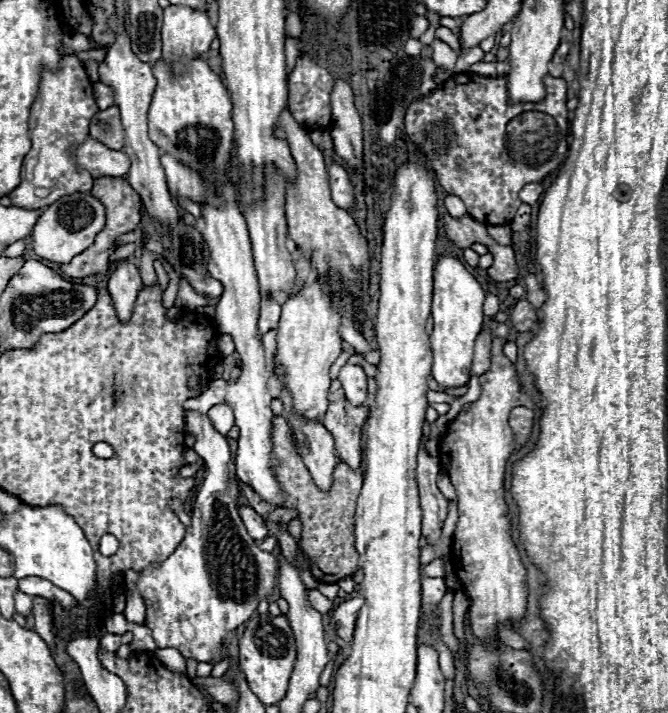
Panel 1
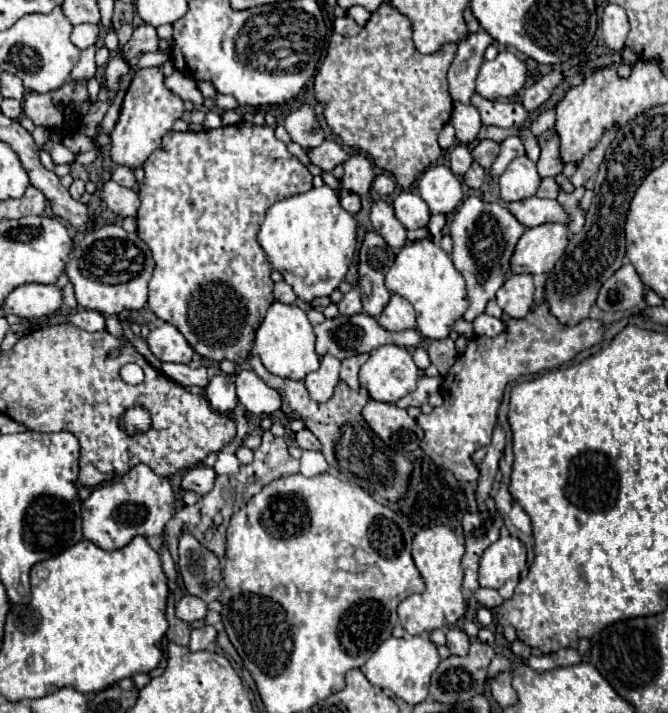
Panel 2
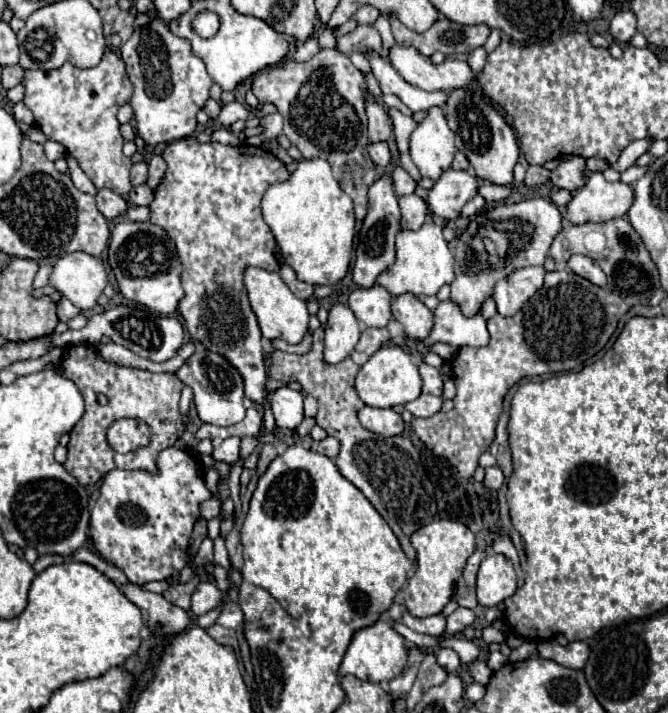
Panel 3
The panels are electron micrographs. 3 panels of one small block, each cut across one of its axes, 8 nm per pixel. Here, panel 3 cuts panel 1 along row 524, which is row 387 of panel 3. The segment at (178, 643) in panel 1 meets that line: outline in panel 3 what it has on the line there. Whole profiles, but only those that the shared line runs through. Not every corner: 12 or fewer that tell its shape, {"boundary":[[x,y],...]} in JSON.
{"boundary":[[198,344],[176,376],[202,422],[244,420],[244,380]]}

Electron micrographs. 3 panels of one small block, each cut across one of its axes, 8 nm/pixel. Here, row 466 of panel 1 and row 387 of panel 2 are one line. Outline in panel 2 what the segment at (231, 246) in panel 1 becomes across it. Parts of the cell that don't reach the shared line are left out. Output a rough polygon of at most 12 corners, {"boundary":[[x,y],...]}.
{"boundary":[[252,370],[236,376],[240,404],[252,414],[272,414],[280,394]]}

